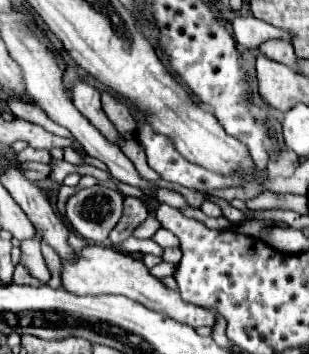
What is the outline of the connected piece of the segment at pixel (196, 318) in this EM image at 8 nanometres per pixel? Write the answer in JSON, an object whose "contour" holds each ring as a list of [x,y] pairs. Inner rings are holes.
{"contour":[[[87,244],[83,250],[77,252],[75,260],[61,260],[61,282],[63,288],[71,294],[83,296],[83,294],[121,294],[135,302],[141,302],[143,306],[163,312],[169,318],[175,318],[179,322],[197,326],[215,326],[215,312],[185,304],[179,296],[179,292],[169,292],[155,276],[149,274],[147,266],[141,260],[135,260],[133,256],[119,252],[113,246],[99,246],[99,244]]]}

